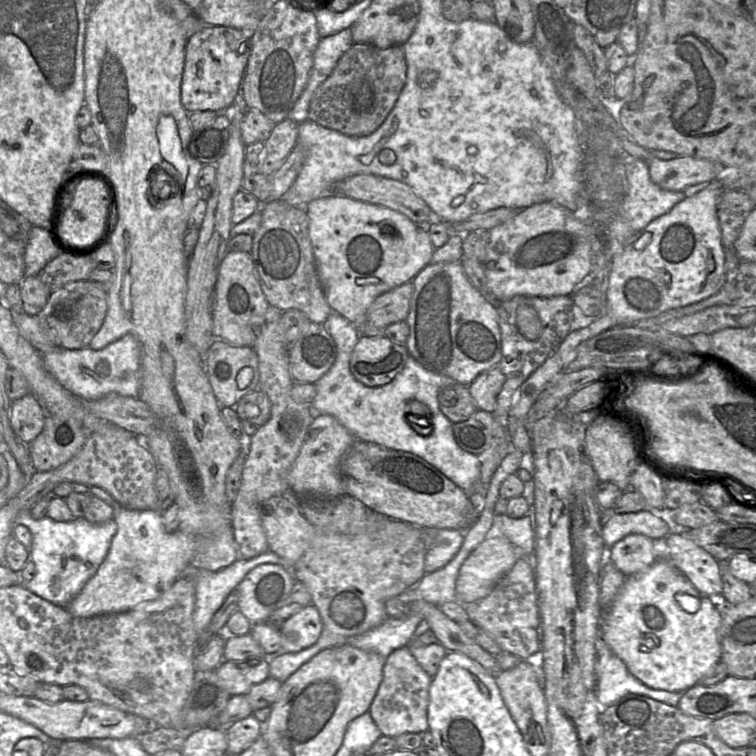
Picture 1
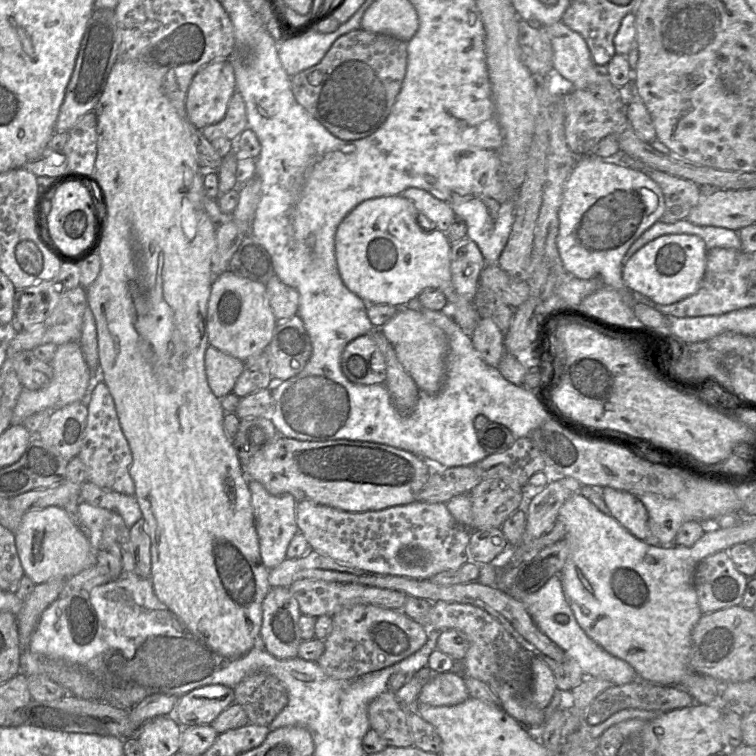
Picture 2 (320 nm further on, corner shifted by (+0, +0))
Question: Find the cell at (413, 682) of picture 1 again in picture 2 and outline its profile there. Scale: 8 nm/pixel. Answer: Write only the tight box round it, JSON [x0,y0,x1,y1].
[416,668,470,706]

